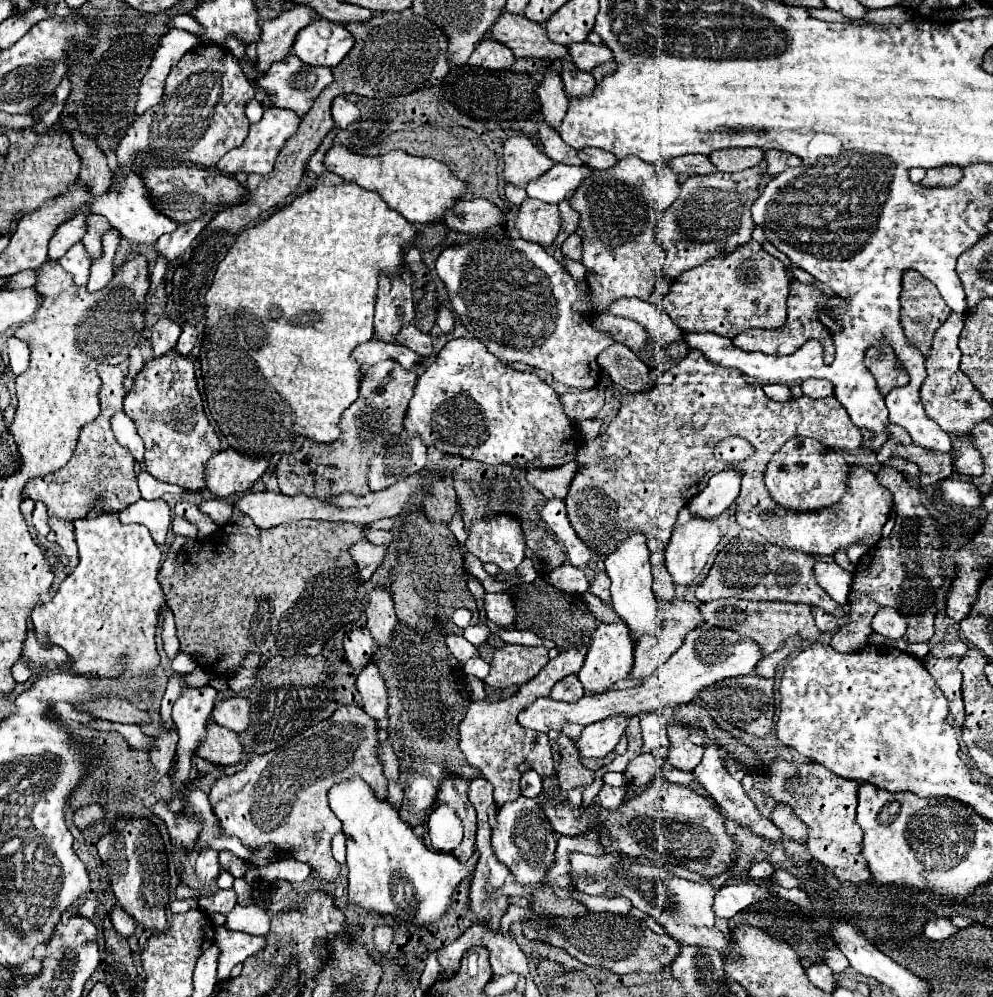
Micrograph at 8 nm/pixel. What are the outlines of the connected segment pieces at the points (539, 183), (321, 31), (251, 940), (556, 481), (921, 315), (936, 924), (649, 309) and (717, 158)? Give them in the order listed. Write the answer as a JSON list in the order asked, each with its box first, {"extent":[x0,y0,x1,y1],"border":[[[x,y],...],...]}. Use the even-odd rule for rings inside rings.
[{"extent":[526,164,592,202],"border":[[[554,164],[548,174],[542,174],[540,178],[528,182],[526,192],[530,198],[538,198],[542,202],[562,202],[578,188],[578,184],[592,176],[590,166],[566,166],[566,164]]]},{"extent":[292,18,354,68],"border":[[[316,18],[310,26],[298,32],[292,44],[292,54],[310,66],[334,68],[342,62],[352,44],[354,38],[342,24]]]},{"extent":[216,926,266,978],"border":[[[224,926],[216,928],[216,944],[222,948],[222,956],[218,962],[218,978],[230,978],[232,966],[244,962],[248,956],[256,954],[266,946],[264,936],[250,936],[244,932],[232,932]]]},{"extent":[526,462,578,500],"border":[[[570,462],[558,470],[530,470],[526,476],[528,476],[528,482],[536,490],[540,490],[546,498],[564,500],[572,476],[576,476],[576,470],[578,470],[578,464]]]},{"extent":[900,270,952,356],"border":[[[906,270],[904,272],[900,302],[902,302],[902,326],[904,326],[904,332],[922,350],[922,354],[926,356],[930,352],[930,344],[932,344],[932,336],[934,336],[936,328],[940,326],[940,322],[944,322],[948,318],[948,314],[952,310],[942,300],[938,288],[916,270]]]},{"extent":[924,918,958,940],"border":[[[936,918],[936,920],[930,920],[924,928],[924,934],[926,938],[930,940],[946,940],[950,938],[952,934],[956,934],[958,928],[952,924],[950,918]]]},{"extent":[608,300,682,356],"border":[[[618,300],[610,306],[608,310],[610,314],[618,314],[630,320],[636,320],[638,324],[642,324],[650,338],[650,350],[658,350],[658,356],[662,346],[666,348],[668,342],[674,342],[676,338],[682,338],[682,330],[678,326],[674,326],[674,322],[664,314],[664,310],[658,304],[650,304],[650,302],[642,302],[642,300]]]},{"extent":[710,148,764,172],"border":[[[732,148],[732,150],[716,150],[710,154],[710,162],[720,172],[738,172],[746,168],[754,168],[762,162],[764,150],[760,148]]]}]

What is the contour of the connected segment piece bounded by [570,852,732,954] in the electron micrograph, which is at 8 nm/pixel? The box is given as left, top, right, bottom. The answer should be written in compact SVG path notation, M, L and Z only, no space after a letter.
M570 852L570 884L590 896L624 896L632 902L634 908L642 910L644 914L656 918L672 938L684 944L700 944L700 946L714 946L722 954L730 948L730 938L720 932L714 922L716 914L712 910L716 890L704 882L692 882L686 878L674 876L670 870L660 866L644 866L638 862L630 862L628 856L620 856L618 852L608 852L602 856L590 856L582 852Z

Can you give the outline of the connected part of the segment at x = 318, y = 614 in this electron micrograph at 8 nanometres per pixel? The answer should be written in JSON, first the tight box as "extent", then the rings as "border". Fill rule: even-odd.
{"extent":[158,506,368,674],"border":[[[234,506],[234,514],[230,518],[228,524],[220,526],[216,530],[216,534],[212,534],[212,538],[208,540],[198,540],[198,538],[184,538],[184,536],[174,536],[174,542],[168,546],[168,554],[158,570],[158,582],[166,594],[166,604],[174,614],[176,620],[176,634],[180,640],[180,648],[190,654],[200,668],[206,668],[210,674],[234,674],[236,670],[240,670],[240,664],[248,652],[258,652],[262,656],[260,662],[260,670],[264,666],[264,662],[280,662],[280,658],[328,658],[328,662],[348,662],[344,658],[344,648],[342,648],[342,638],[344,634],[354,628],[356,620],[360,618],[366,600],[368,600],[368,592],[364,588],[364,582],[356,570],[356,564],[352,562],[352,558],[348,556],[348,548],[364,538],[364,530],[362,526],[356,524],[346,524],[346,522],[316,522],[316,520],[302,520],[302,522],[288,522],[288,524],[280,524],[268,530],[260,530],[246,514],[240,514],[240,510],[236,510]],[[178,554],[184,554],[184,562],[178,564],[176,558]]]}

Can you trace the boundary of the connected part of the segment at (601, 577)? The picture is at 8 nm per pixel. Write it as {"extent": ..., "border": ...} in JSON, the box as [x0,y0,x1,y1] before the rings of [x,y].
{"extent":[588,572,610,604],"border":[[[600,572],[588,590],[596,594],[600,600],[604,600],[606,604],[610,604],[610,578],[606,572]]]}

